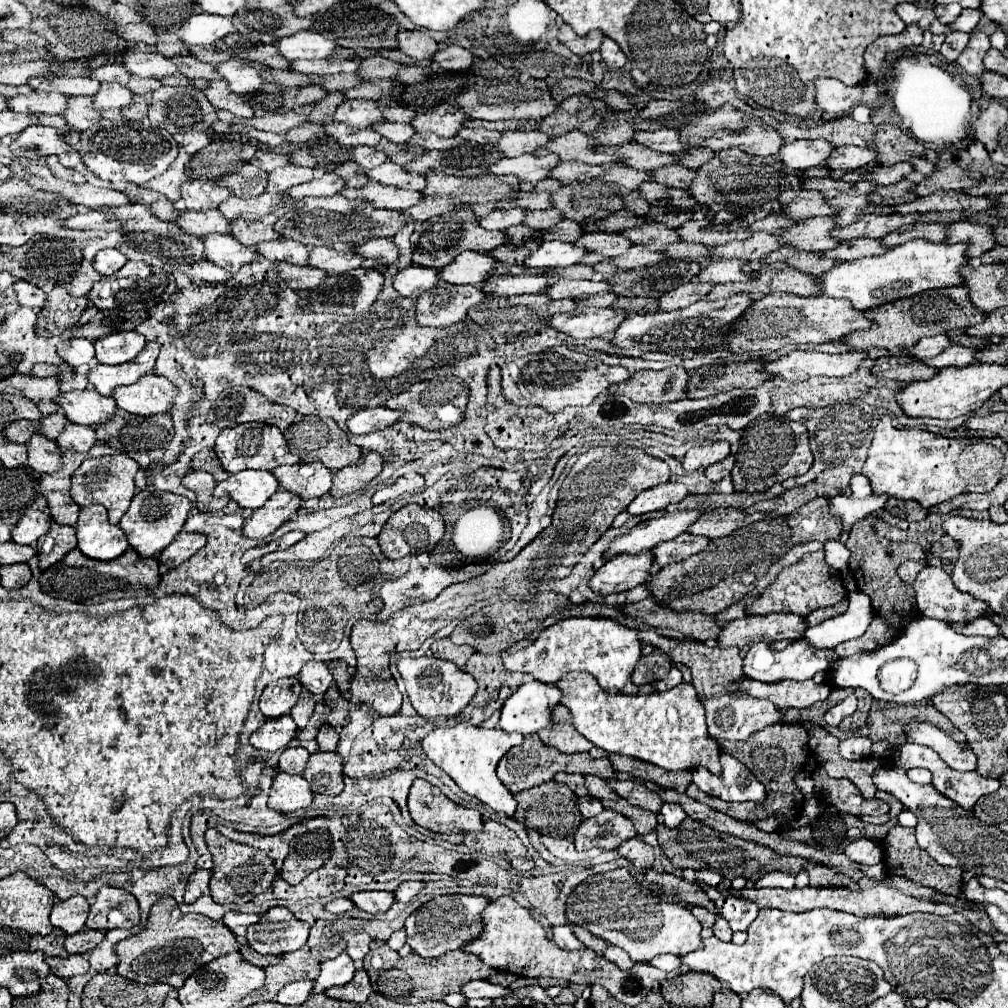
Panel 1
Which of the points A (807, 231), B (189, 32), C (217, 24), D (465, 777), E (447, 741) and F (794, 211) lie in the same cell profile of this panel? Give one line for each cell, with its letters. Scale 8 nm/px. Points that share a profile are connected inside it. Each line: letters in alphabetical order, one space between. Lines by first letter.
A
B C
D E
F

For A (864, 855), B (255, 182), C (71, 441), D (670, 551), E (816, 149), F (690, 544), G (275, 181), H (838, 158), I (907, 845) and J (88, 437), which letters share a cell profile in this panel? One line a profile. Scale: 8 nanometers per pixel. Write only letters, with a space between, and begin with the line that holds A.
A
B
C J
D F
E
G
H
I

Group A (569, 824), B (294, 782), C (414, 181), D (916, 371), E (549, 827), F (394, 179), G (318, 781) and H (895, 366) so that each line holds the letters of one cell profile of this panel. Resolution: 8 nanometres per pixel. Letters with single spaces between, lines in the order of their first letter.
A E
B
C F
D H
G

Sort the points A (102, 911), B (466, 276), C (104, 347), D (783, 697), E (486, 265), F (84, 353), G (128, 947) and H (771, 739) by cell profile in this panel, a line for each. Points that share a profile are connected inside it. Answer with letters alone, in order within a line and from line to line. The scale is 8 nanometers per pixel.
A
B E
C
D
F
G
H

